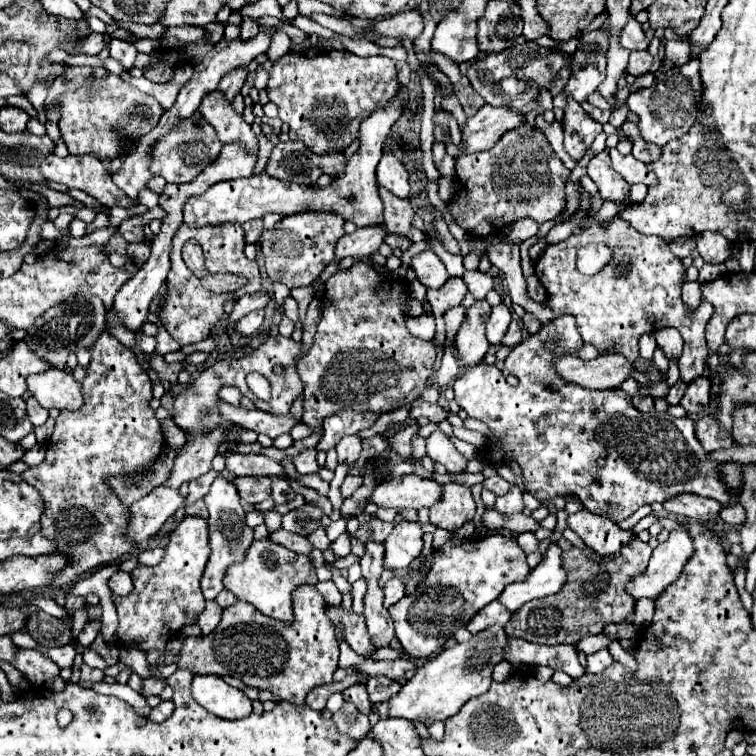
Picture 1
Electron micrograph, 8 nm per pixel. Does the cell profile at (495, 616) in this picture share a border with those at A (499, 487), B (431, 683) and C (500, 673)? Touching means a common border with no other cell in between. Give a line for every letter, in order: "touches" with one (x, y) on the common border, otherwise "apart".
A: apart
B: touches (487, 627)
C: apart

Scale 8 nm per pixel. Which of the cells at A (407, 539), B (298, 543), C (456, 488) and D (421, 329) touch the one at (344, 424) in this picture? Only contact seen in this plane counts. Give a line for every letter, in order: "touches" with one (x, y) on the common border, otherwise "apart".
A: apart
B: apart
C: apart
D: apart

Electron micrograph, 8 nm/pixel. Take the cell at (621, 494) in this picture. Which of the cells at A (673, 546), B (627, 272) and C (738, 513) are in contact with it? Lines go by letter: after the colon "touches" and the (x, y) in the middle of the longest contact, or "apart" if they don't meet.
A: apart
B: touches (575, 323)
C: touches (732, 505)

